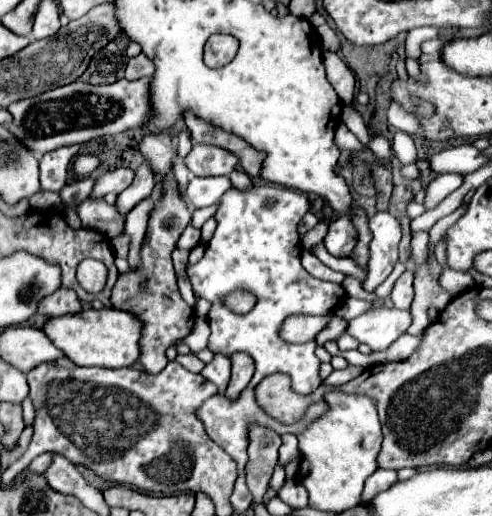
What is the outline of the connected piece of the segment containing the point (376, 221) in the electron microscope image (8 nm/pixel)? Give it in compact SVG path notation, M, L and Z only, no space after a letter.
M379 211L371 217L369 227L373 231L373 241L369 245L369 265L367 265L367 277L361 283L361 287L367 293L373 293L393 271L393 265L397 263L397 245L401 241L401 225L399 219L389 215L387 211Z

